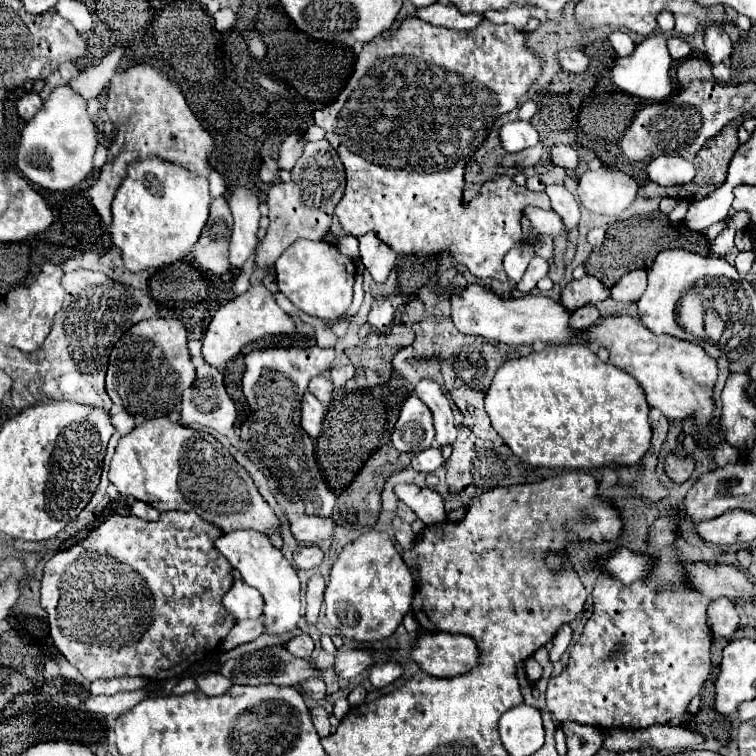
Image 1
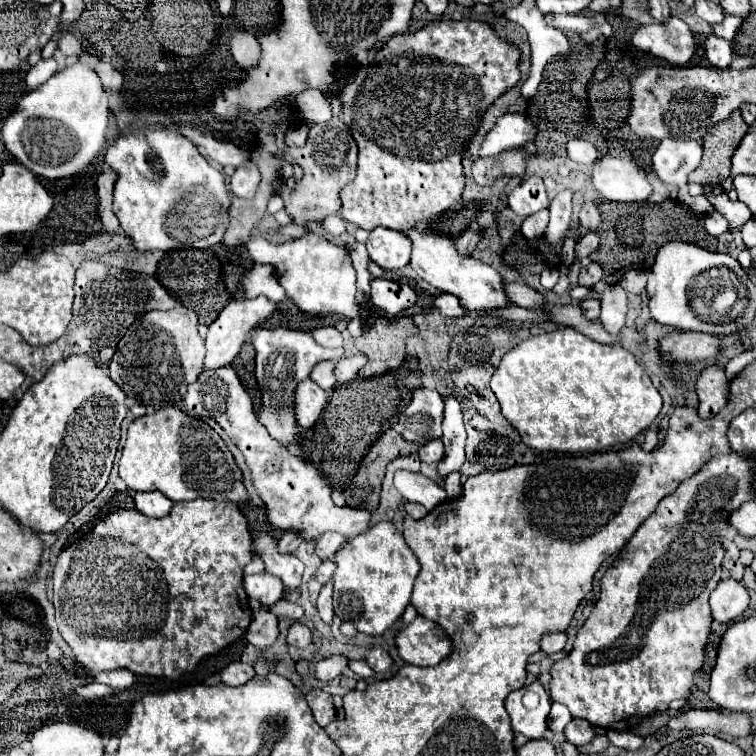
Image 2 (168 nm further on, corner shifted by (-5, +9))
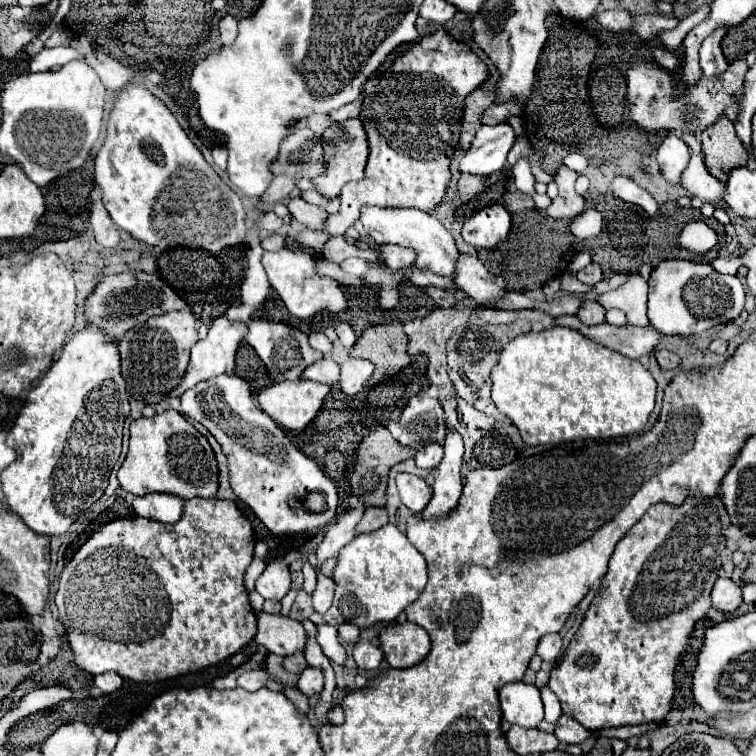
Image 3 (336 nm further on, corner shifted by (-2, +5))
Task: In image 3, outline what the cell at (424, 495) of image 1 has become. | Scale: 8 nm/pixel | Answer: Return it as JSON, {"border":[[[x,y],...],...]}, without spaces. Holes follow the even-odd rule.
{"border":[[[409,473],[397,475],[397,489],[399,489],[401,503],[407,505],[411,511],[423,511],[433,497],[433,491],[431,487],[427,487],[425,479]]]}

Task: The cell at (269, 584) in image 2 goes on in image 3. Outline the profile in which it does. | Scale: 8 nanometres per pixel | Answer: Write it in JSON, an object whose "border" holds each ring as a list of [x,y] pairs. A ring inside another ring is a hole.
{"border":[[[275,559],[265,567],[261,577],[257,579],[255,591],[263,595],[263,599],[281,601],[287,595],[289,585],[291,585],[291,575],[287,563],[283,559]]]}

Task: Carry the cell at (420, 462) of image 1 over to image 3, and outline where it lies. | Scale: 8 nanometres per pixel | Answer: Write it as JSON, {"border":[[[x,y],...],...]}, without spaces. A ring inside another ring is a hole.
{"border":[[[431,443],[431,445],[425,445],[423,449],[417,451],[415,463],[421,469],[433,469],[441,463],[441,457],[443,457],[443,447],[439,443]]]}

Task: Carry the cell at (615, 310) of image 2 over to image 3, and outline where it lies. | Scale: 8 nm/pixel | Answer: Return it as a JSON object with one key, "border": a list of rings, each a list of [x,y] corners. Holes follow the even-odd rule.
{"border":[[[607,309],[605,311],[605,321],[609,325],[627,325],[627,317],[621,309]]]}

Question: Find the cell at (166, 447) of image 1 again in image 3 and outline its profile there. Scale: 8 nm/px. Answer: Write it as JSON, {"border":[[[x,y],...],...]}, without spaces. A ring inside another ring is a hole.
{"border":[[[167,409],[149,419],[139,417],[129,425],[129,451],[117,471],[117,479],[133,495],[169,493],[181,499],[211,499],[219,489],[219,469],[211,445],[175,409]]]}

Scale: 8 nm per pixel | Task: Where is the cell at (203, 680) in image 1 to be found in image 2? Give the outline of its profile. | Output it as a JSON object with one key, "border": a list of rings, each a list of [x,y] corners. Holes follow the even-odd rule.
{"border":[[[238,661],[238,663],[230,663],[228,667],[224,667],[220,677],[222,677],[222,683],[226,683],[226,685],[244,685],[250,679],[254,679],[254,675],[256,673],[254,673],[252,665]]]}

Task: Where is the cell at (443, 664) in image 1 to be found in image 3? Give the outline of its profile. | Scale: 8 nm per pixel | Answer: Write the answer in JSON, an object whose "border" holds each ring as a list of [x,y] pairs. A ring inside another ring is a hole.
{"border":[[[401,623],[387,627],[379,635],[381,649],[391,667],[405,669],[421,663],[431,651],[431,639],[427,631],[413,623]]]}

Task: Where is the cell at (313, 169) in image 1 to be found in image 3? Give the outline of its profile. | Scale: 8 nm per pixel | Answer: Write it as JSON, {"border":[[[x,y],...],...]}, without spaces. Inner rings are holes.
{"border":[[[359,117],[347,119],[343,123],[333,123],[331,127],[327,127],[325,133],[323,133],[323,163],[325,163],[325,173],[311,179],[315,191],[319,191],[325,199],[335,199],[345,183],[357,181],[357,179],[363,177],[367,155],[369,155],[369,147],[367,147],[365,129],[363,129],[363,123],[361,123]]]}

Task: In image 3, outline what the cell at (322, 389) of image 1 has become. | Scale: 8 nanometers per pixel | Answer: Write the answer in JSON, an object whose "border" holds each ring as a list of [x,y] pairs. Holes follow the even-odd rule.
{"border":[[[323,359],[319,363],[309,365],[303,371],[303,379],[317,381],[317,383],[325,383],[325,385],[335,385],[339,381],[339,365],[335,361]]]}

